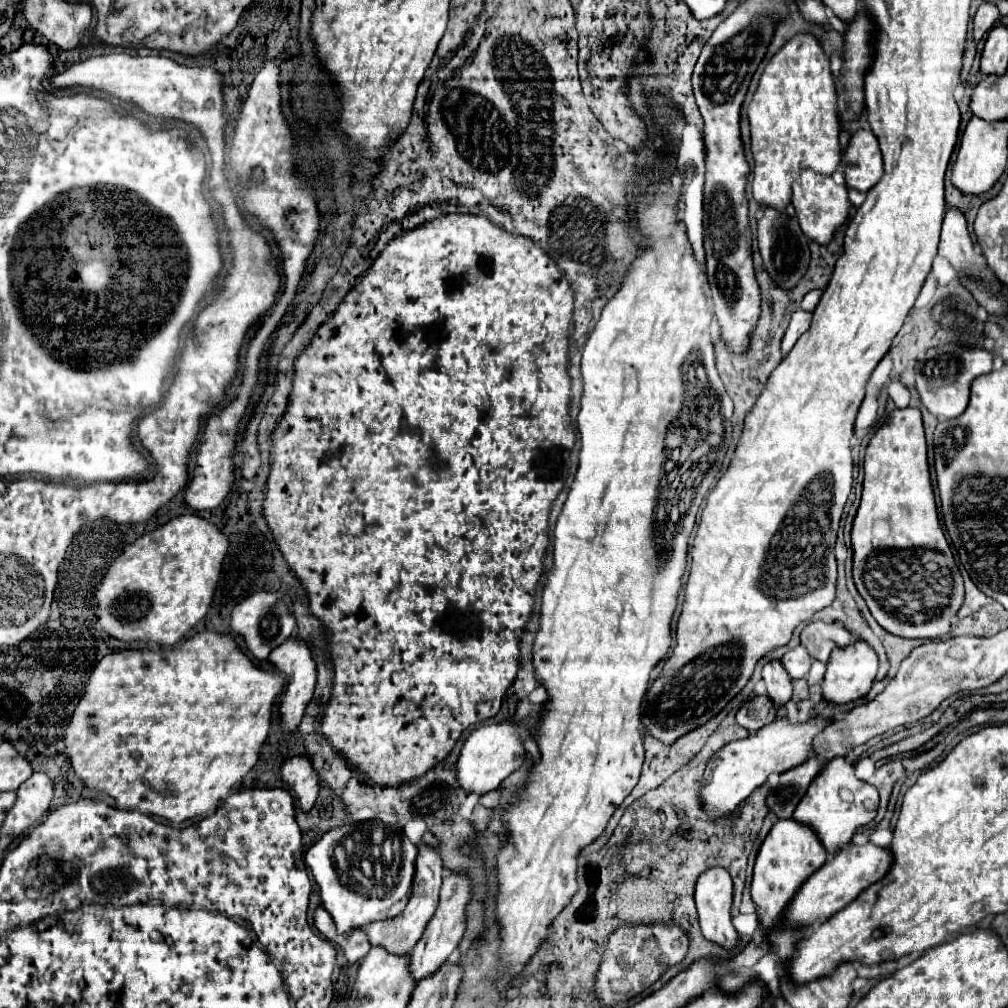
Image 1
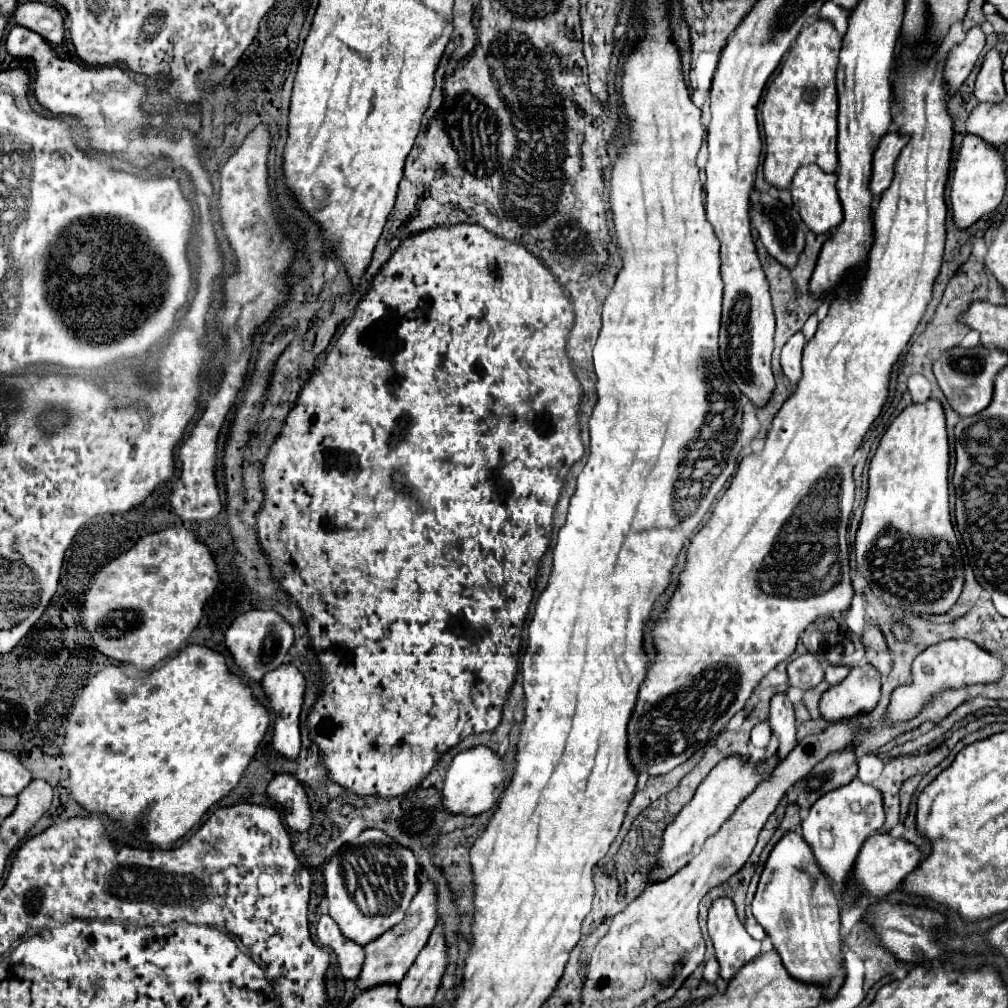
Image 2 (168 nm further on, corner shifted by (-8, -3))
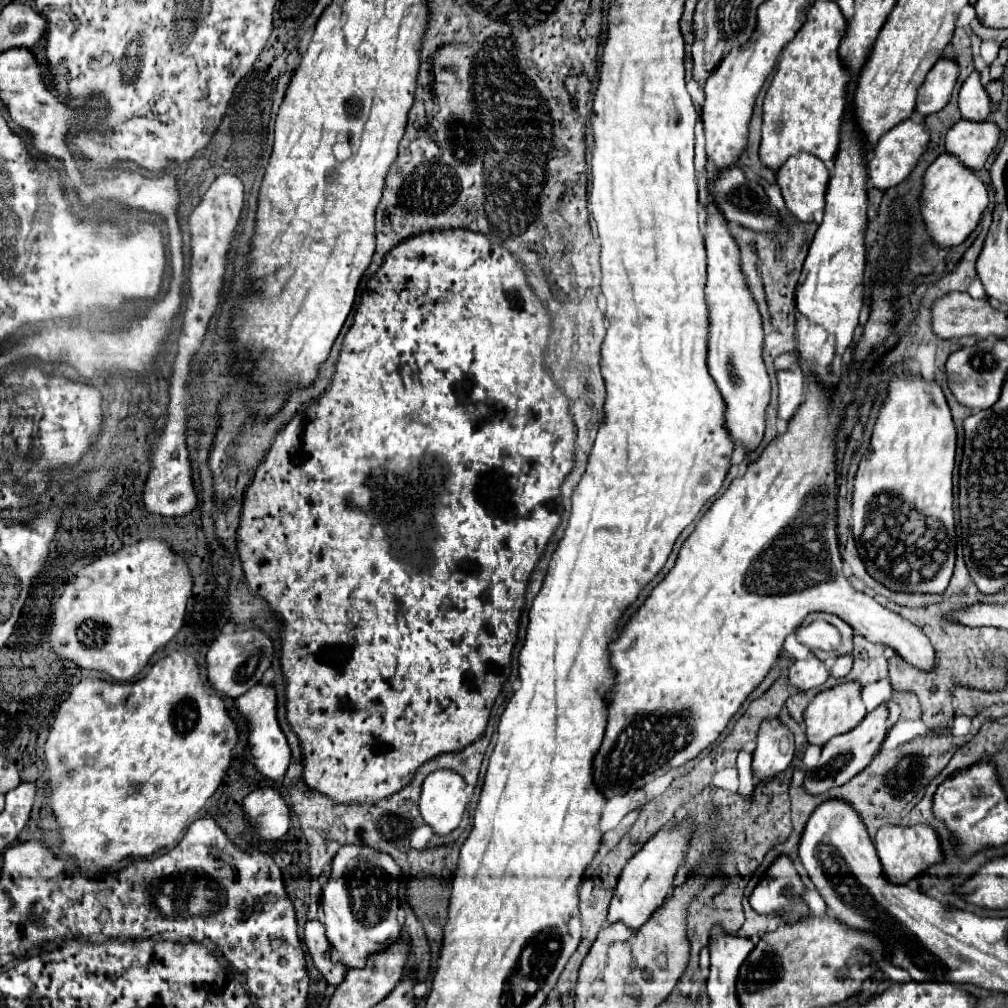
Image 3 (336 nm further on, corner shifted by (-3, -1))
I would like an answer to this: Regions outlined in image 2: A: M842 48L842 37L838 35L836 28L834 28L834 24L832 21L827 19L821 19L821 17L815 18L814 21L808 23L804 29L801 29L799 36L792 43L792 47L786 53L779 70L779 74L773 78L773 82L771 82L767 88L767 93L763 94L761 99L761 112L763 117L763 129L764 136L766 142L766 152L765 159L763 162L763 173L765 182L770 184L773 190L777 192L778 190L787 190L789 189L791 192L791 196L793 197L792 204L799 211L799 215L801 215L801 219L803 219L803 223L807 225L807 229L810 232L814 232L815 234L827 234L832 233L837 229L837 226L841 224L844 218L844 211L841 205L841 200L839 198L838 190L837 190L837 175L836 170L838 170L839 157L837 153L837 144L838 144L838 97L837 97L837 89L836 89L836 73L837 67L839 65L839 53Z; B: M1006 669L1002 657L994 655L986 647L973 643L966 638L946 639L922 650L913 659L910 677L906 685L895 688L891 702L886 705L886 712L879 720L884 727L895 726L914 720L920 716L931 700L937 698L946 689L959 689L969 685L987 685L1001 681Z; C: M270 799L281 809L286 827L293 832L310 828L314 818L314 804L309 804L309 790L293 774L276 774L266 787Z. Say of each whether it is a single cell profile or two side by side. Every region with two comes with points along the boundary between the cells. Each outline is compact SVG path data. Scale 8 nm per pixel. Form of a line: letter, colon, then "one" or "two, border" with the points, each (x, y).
A: two, border (835, 173), (824, 171), (815, 163), (808, 163), (796, 171), (789, 188)
B: one
C: one

